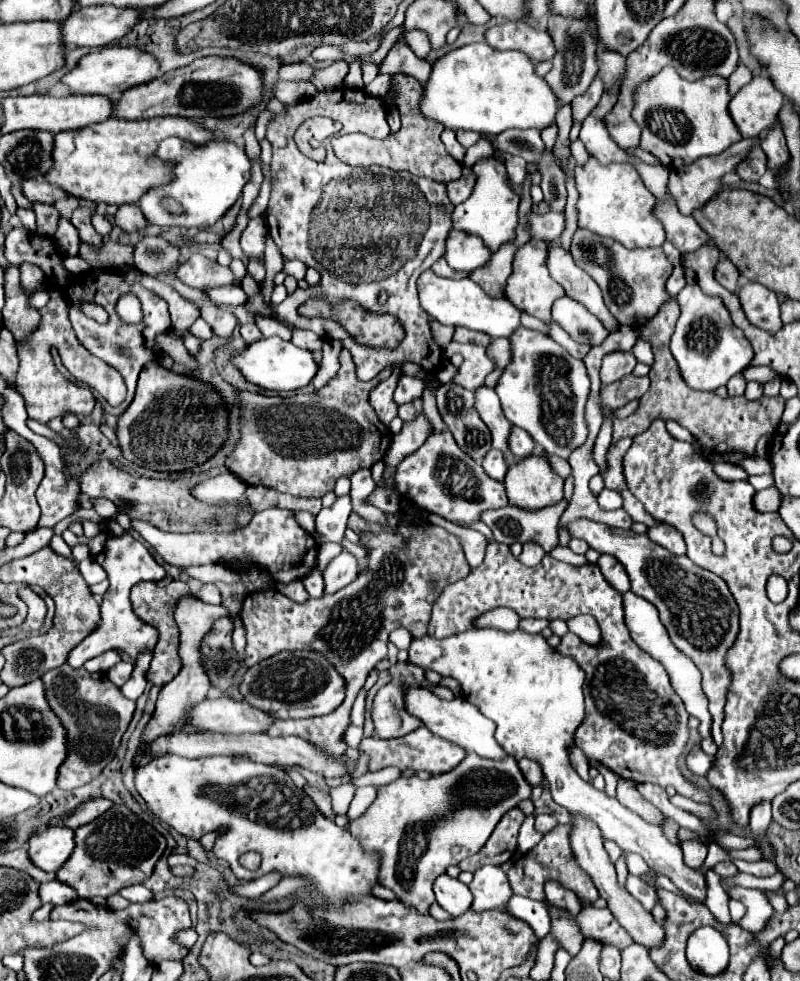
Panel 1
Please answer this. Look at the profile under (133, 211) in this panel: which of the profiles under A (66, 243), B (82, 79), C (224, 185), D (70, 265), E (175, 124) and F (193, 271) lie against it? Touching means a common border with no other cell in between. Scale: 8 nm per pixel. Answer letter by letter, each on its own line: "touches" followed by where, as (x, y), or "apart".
A: apart
B: apart
C: touches (144, 214)
D: apart
E: touches (128, 203)
F: apart

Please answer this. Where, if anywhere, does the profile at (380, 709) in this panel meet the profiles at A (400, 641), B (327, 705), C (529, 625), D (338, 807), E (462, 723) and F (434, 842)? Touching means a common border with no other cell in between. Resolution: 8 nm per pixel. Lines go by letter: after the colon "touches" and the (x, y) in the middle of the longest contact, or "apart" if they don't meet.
A: apart
B: apart
C: apart
D: apart
E: touches (406, 710)
F: apart

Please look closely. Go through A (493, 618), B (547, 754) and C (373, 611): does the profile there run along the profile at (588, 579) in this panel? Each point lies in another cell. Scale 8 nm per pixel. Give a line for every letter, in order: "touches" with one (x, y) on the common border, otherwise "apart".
A: touches (497, 607)
B: touches (582, 688)
C: touches (439, 595)

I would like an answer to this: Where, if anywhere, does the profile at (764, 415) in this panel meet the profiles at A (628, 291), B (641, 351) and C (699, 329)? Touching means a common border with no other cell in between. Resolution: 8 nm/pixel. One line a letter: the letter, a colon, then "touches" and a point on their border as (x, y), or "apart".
A: touches (657, 313)
B: touches (651, 349)
C: touches (674, 356)

